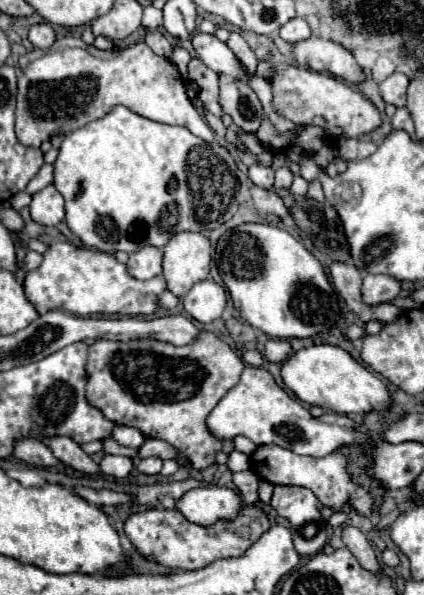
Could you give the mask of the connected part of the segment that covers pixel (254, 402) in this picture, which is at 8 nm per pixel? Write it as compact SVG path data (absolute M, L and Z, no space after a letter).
M252 366L242 372L240 382L210 412L210 416L206 418L206 426L218 440L246 436L256 446L278 444L304 456L326 456L340 446L368 442L368 436L360 434L358 426L348 416L326 412L320 418L314 418L298 400L292 400L274 382L268 370Z

